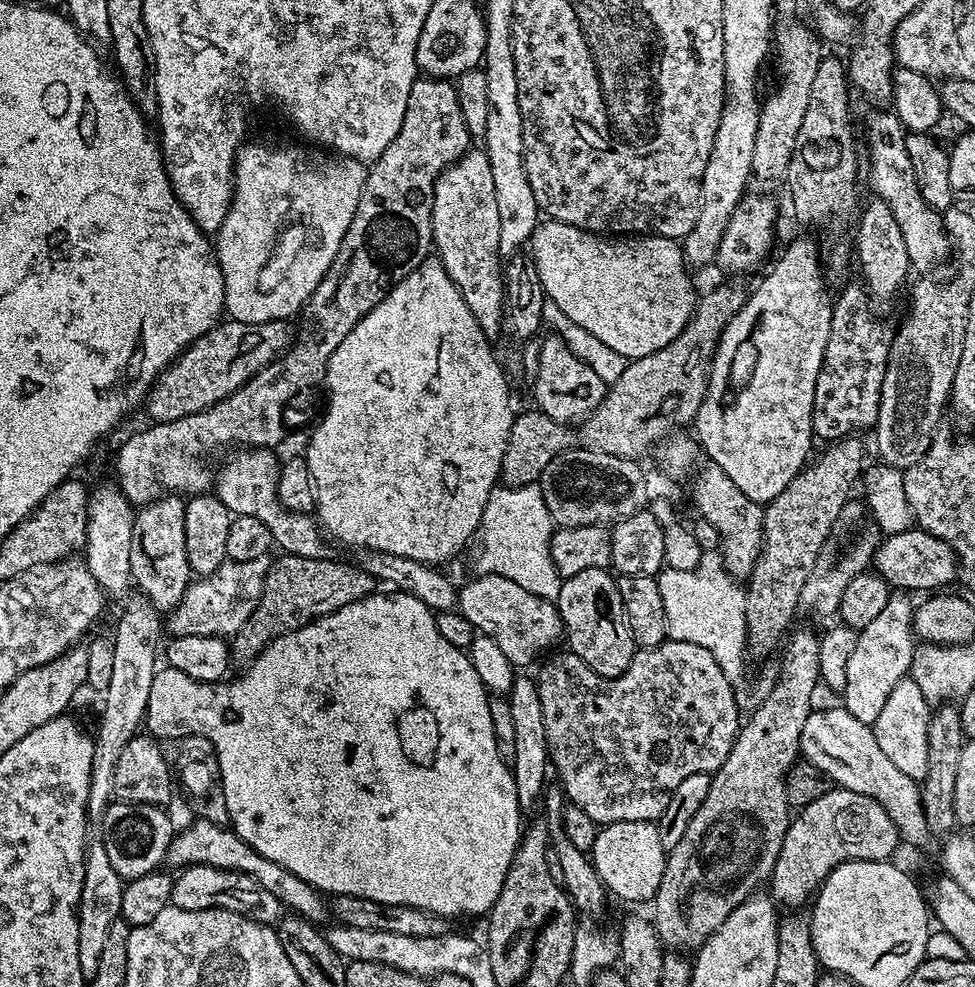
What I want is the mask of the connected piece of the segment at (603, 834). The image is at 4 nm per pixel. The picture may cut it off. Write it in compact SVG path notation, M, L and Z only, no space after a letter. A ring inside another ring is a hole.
M651 820L614 822L605 824L592 840L590 859L605 889L620 900L655 901L662 882L666 850L658 838L658 830Z

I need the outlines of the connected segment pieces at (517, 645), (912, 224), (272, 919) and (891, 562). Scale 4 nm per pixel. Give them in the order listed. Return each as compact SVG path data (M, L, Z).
M476 574L473 577L459 585L458 610L477 633L494 640L513 666L539 661L549 651L547 648L565 635L563 620L553 601L544 600L530 590L522 590L518 582L510 582L510 578L498 574Z
M892 110L880 112L872 120L872 129L868 132L868 152L872 155L872 188L877 197L887 202L894 214L894 222L898 222L898 230L902 230L902 238L906 238L906 254L908 263L920 274L927 268L935 266L939 260L950 256L950 237L944 228L943 215L927 204L919 190L919 179L915 166L911 164L911 156L906 148L906 129Z
M190 864L181 867L172 881L171 907L182 910L206 910L221 908L248 916L260 924L275 925L282 916L282 905L269 890L264 890L251 877L235 872L234 869L220 869L206 864Z
M911 526L906 529L904 532L894 533L892 535L885 535L883 539L879 541L879 544L876 547L876 553L874 557L874 571L877 576L881 576L883 580L888 584L889 589L892 590L907 590L909 593L917 594L916 592L924 592L920 594L928 594L933 590L944 590L948 583L951 580L955 581L958 576L958 565L956 563L956 555L954 554L954 550L950 547L946 542L942 542L942 538L934 538L934 534L930 534L926 531L925 528L921 528L919 526Z

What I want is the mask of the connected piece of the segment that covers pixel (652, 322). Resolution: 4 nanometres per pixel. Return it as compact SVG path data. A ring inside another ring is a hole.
M544 218L531 236L530 255L536 261L545 297L555 302L566 318L582 326L582 330L590 330L598 342L606 342L610 350L618 350L618 354L628 361L653 354L674 342L696 308L698 292L692 289L692 280L688 277L690 268L685 261L681 241L668 236L640 234L635 238L609 238L561 220Z

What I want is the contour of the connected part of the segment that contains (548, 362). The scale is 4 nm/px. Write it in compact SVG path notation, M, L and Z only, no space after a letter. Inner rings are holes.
M548 334L538 350L536 376L532 386L539 411L562 424L578 424L599 406L607 389L605 381L570 351L564 339Z

